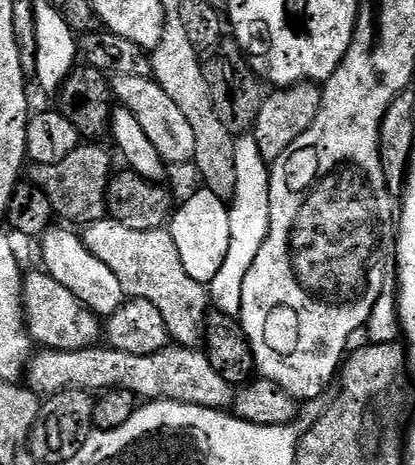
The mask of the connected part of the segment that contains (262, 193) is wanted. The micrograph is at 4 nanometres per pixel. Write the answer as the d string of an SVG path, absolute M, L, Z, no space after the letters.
M245 133L236 139L234 149L234 169L236 170L236 193L230 200L228 216L230 217L230 249L226 249L226 261L222 261L222 269L218 269L218 277L210 284L210 303L224 315L239 316L242 309L242 281L246 281L246 273L250 265L254 265L254 257L258 257L258 249L262 249L262 241L270 233L270 174L269 164L262 157L256 144L256 136Z

